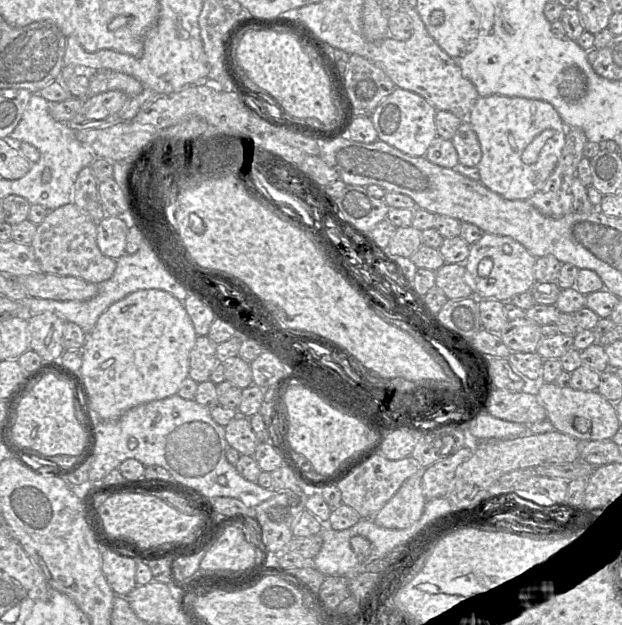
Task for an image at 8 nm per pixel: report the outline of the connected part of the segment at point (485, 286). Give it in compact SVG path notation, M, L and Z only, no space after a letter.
M483 233L482 237L470 246L469 256L464 262L468 272L468 279L473 286L473 296L477 299L509 301L513 296L530 291L536 282L534 266L537 258L531 255L528 250L519 242L508 236Z

